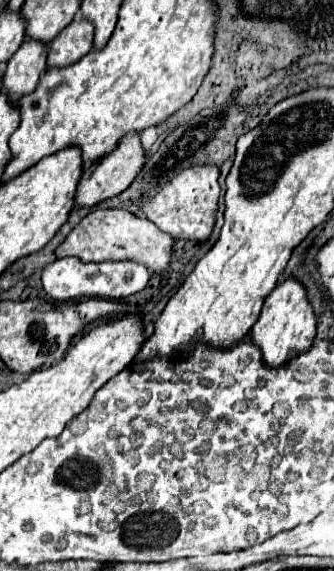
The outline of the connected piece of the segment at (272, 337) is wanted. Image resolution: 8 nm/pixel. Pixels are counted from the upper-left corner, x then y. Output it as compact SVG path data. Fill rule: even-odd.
M289 276L281 280L275 286L275 290L265 298L259 320L251 328L251 340L261 348L263 360L269 366L281 366L283 362L289 362L293 356L313 346L315 326L317 326L317 318L315 318L313 306L307 300L305 286L297 278Z

